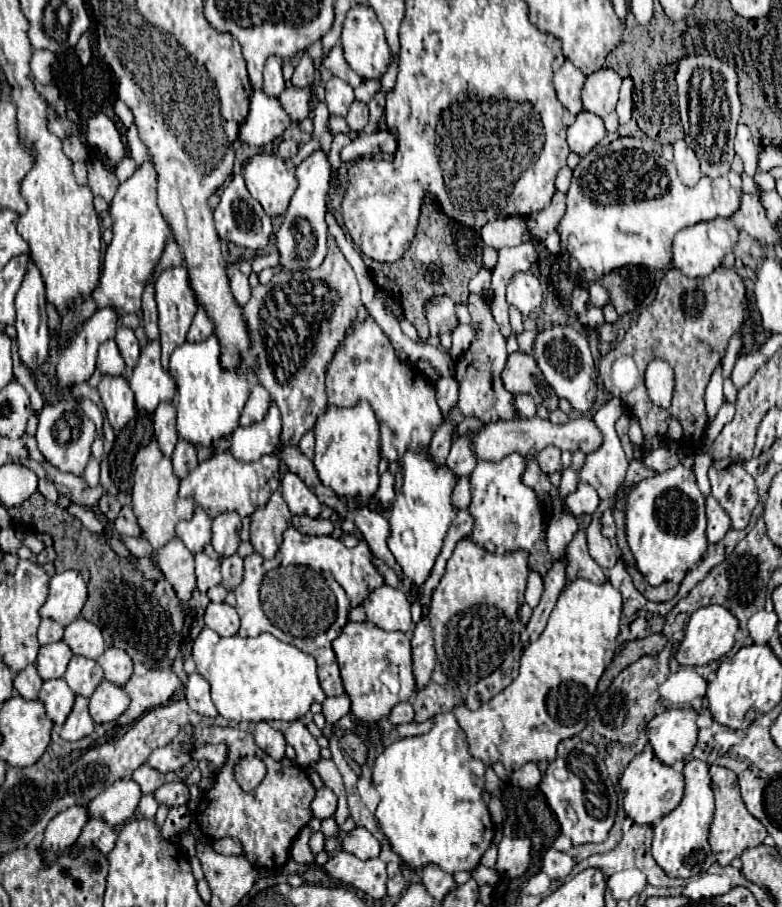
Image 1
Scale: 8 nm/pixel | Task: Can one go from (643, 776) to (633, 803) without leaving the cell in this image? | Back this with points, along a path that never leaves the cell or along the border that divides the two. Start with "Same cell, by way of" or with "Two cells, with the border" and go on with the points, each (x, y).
Same cell, by way of (637, 788)

